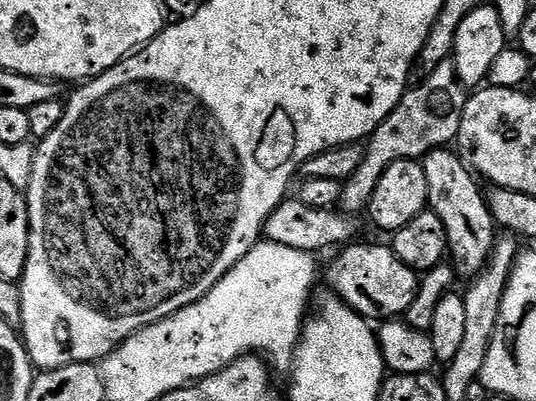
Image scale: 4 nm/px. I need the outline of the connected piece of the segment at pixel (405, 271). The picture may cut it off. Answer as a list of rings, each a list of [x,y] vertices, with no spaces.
[[[391,244],[356,245],[341,248],[340,253],[328,265],[329,290],[334,291],[344,304],[365,319],[400,319],[414,303],[414,295],[420,286],[420,277],[392,250]]]

